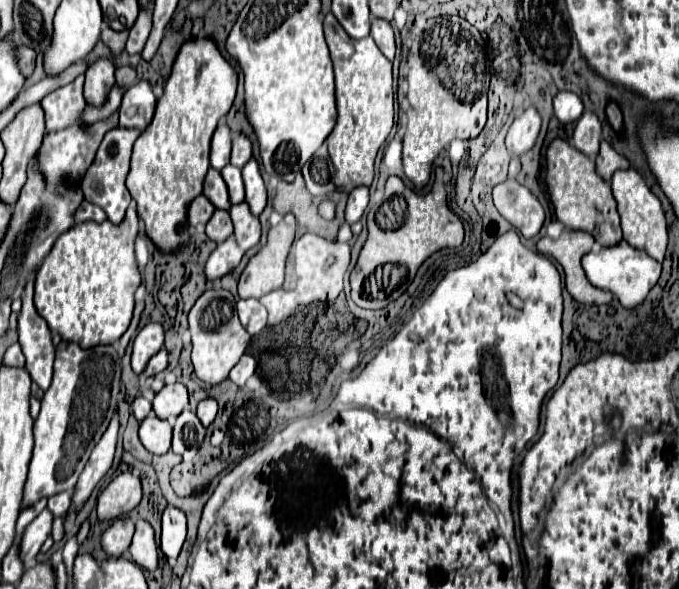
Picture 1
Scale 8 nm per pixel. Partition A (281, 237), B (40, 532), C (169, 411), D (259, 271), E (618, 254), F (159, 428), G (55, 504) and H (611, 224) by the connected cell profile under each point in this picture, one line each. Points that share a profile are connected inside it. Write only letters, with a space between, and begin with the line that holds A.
A D
B
C
E
F
G
H

